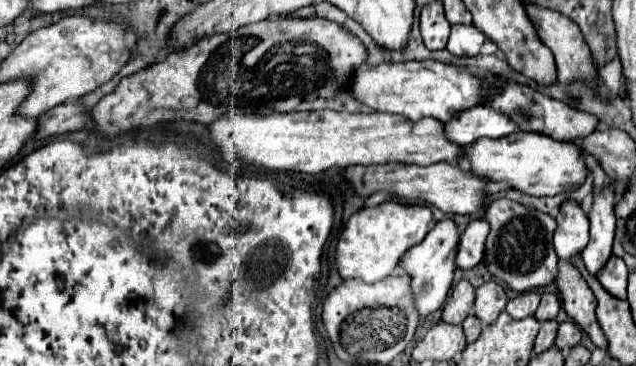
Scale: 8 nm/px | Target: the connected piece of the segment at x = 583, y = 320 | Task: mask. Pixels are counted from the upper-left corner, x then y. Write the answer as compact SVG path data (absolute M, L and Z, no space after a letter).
M559 260L559 272L555 278L555 286L561 294L567 316L589 334L591 342L597 348L605 350L607 340L605 340L605 336L597 324L597 316L595 316L597 300L595 300L593 292L589 290L587 282L583 280L583 276L579 274L579 270L571 262Z

